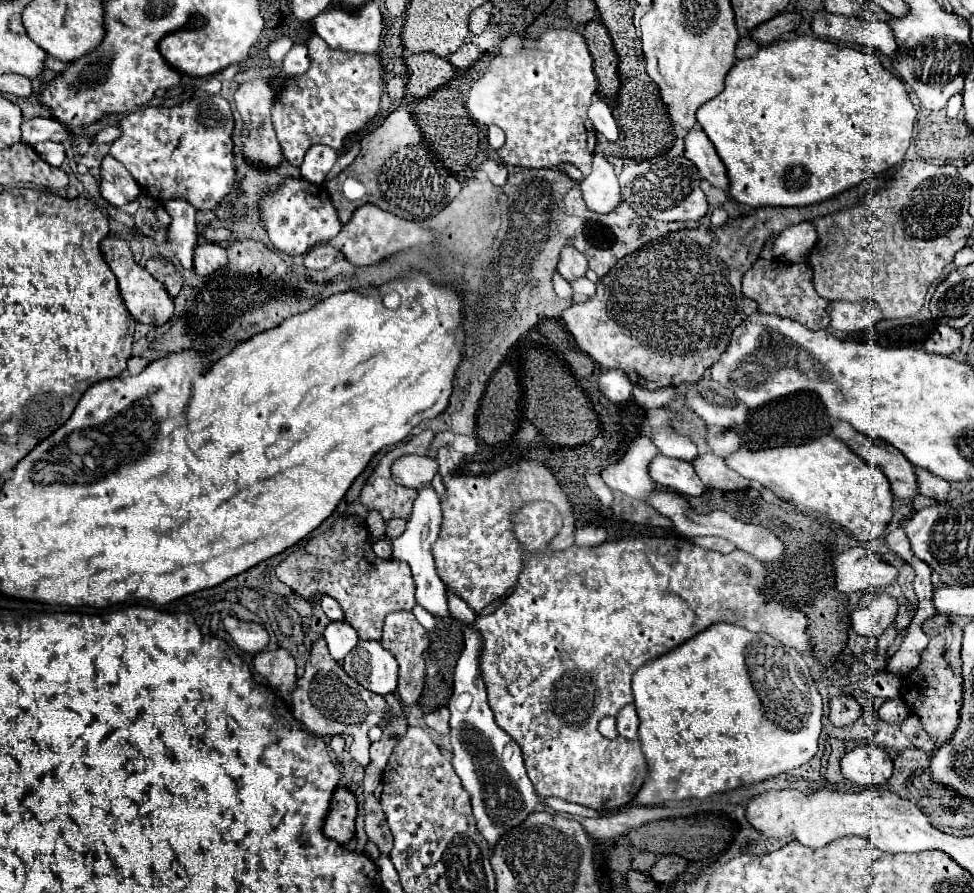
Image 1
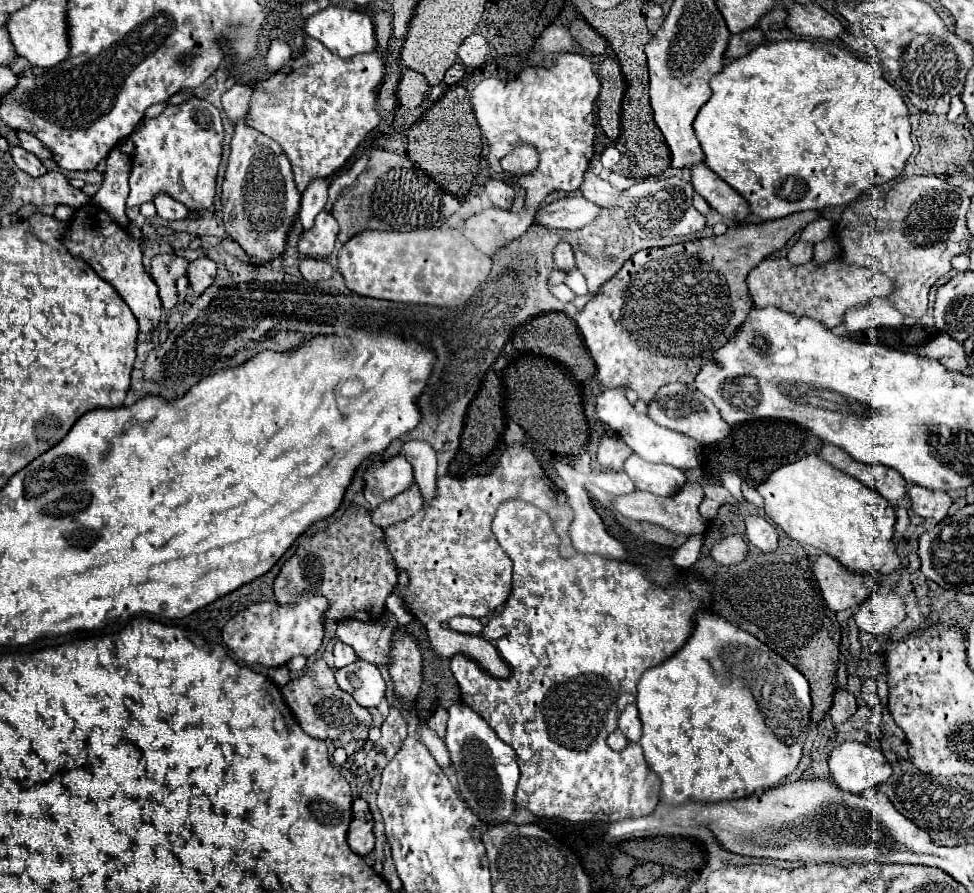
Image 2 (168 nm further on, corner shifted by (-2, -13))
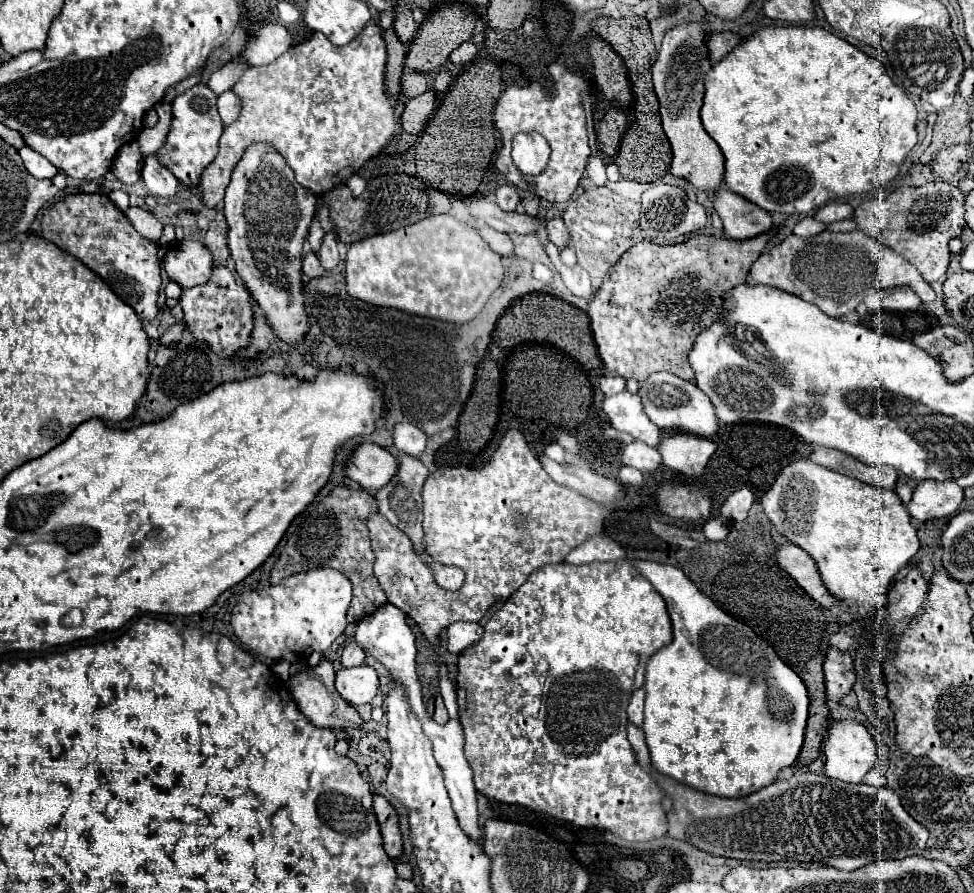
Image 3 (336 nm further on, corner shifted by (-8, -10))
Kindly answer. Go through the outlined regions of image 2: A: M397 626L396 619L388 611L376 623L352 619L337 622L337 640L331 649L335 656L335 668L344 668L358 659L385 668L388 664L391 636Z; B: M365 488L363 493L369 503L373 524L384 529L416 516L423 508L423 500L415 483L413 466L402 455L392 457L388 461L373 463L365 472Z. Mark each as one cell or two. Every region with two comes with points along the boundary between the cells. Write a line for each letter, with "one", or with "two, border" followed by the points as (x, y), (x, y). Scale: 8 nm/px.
A: two, border (337, 639), (347, 643), (358, 658)
B: two, border (414, 483), (407, 490), (390, 499), (386, 499), (370, 511)

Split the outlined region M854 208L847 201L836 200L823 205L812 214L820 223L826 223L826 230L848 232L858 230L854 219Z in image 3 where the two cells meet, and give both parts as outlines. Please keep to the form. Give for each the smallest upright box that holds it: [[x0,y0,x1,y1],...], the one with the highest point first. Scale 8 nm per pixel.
[[812,200,854,224],[826,218,858,232]]

